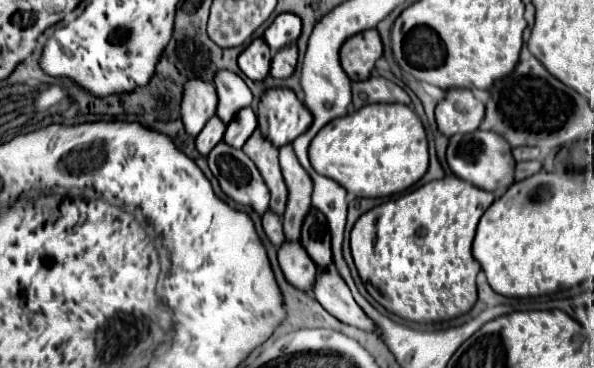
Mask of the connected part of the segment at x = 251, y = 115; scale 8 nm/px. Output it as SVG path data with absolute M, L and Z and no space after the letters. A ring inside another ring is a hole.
M243 108L243 112L239 112L239 116L235 116L235 120L231 120L231 124L227 126L223 142L229 144L231 148L243 148L243 144L249 140L255 128L257 128L255 112L251 108Z

